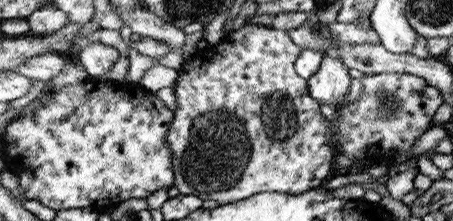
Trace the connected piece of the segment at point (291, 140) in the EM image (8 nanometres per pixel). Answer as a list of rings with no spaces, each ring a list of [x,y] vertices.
[[[246,23],[239,29],[233,29],[225,36],[224,40],[206,51],[197,51],[190,60],[185,61],[179,70],[179,78],[173,86],[177,98],[177,108],[174,111],[174,121],[170,124],[165,137],[165,145],[169,147],[172,155],[173,183],[181,194],[191,194],[195,197],[213,199],[220,205],[234,203],[255,196],[261,192],[275,191],[277,193],[290,193],[299,195],[311,189],[319,189],[327,185],[327,177],[331,173],[331,164],[334,157],[339,155],[337,150],[337,135],[332,121],[327,120],[319,111],[320,103],[310,96],[310,83],[301,77],[297,71],[297,59],[303,53],[303,48],[297,46],[289,33],[281,29],[274,29],[263,24]]]

